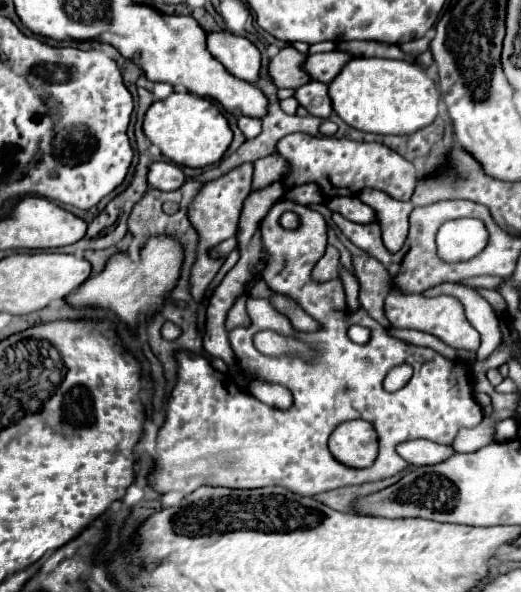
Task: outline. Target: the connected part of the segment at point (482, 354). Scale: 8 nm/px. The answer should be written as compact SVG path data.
M451 282L429 288L427 296L441 294L441 292L459 296L463 300L467 318L471 320L473 328L477 328L477 332L481 334L481 346L479 346L479 350L475 354L477 354L477 362L483 362L495 350L495 346L501 344L501 336L503 336L501 330L499 330L497 314L493 314L491 304L483 296L473 292L471 288L461 286L461 284L451 284Z

